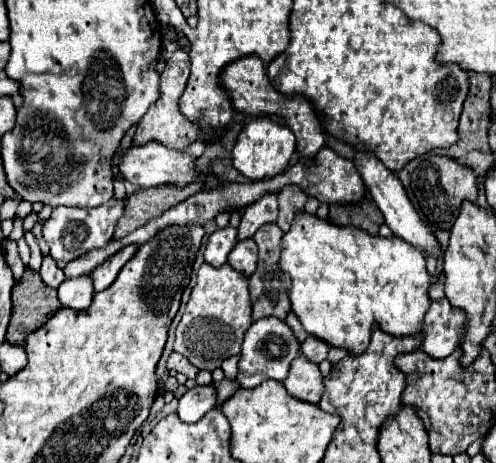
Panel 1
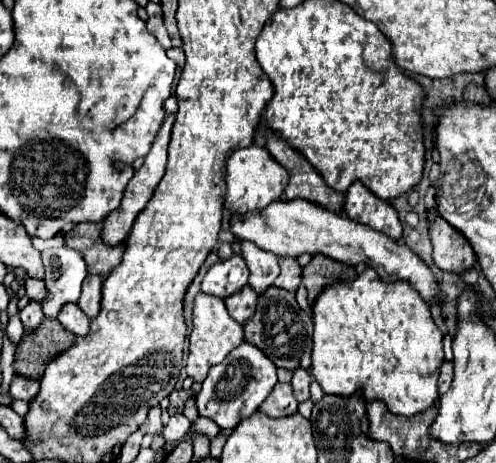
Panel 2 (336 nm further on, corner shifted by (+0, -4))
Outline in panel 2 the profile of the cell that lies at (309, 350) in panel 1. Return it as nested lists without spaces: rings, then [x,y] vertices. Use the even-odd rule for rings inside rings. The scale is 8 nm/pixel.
[[[296,369],[294,371],[294,377],[292,377],[292,383],[290,385],[292,385],[294,397],[296,397],[298,403],[302,403],[302,401],[306,401],[310,397],[310,393],[308,393],[310,381],[312,381],[312,377],[310,377],[308,371],[304,371],[304,369]]]

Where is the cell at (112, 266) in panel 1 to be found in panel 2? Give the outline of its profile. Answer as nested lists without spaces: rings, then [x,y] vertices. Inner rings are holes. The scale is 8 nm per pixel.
[[[88,275],[82,285],[82,295],[78,299],[80,309],[84,309],[88,319],[94,319],[100,313],[100,299],[102,299],[102,277]]]

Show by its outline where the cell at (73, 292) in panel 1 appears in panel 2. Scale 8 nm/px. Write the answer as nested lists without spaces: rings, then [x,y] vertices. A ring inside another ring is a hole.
[[[76,303],[74,305],[66,305],[60,311],[58,321],[64,325],[66,331],[74,333],[76,337],[86,337],[88,331],[90,331],[90,321],[88,321],[88,317],[84,317],[82,309]]]

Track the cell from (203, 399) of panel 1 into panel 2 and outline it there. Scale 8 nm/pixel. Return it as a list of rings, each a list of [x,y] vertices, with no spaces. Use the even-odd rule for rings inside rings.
[[[176,413],[170,417],[170,421],[164,425],[164,441],[166,443],[178,443],[190,429],[190,421],[182,415],[182,413]]]

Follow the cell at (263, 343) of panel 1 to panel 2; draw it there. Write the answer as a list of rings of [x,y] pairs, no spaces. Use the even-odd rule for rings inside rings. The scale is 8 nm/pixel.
[[[244,341],[228,353],[228,357],[210,369],[208,377],[202,383],[202,389],[196,395],[196,407],[200,417],[212,419],[220,429],[234,429],[242,419],[250,417],[258,405],[268,397],[276,385],[276,367],[260,349]]]

